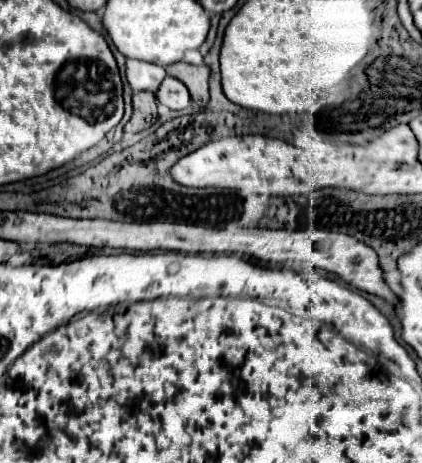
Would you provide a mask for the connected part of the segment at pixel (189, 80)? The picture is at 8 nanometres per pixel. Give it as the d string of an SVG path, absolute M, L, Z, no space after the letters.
M173 63L167 67L167 73L175 79L179 79L191 93L191 99L205 109L209 103L209 67L201 65L187 65L187 63Z

